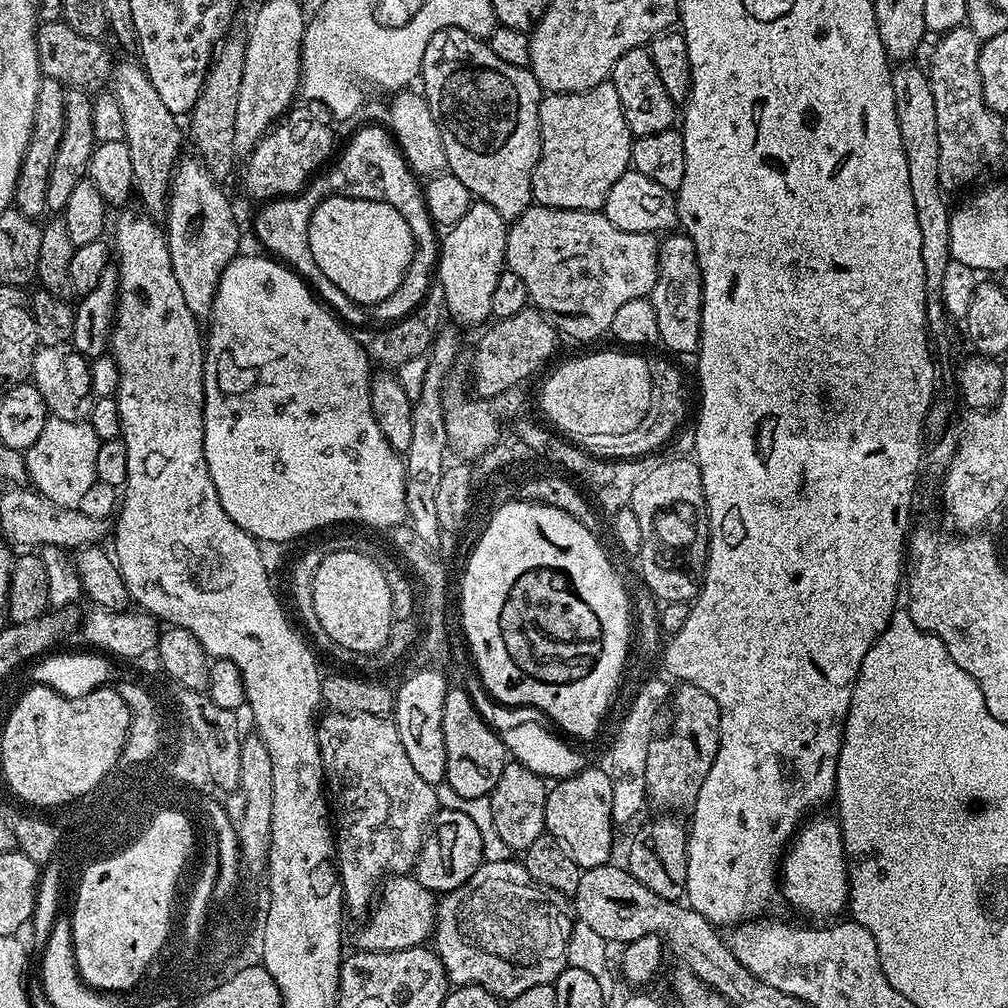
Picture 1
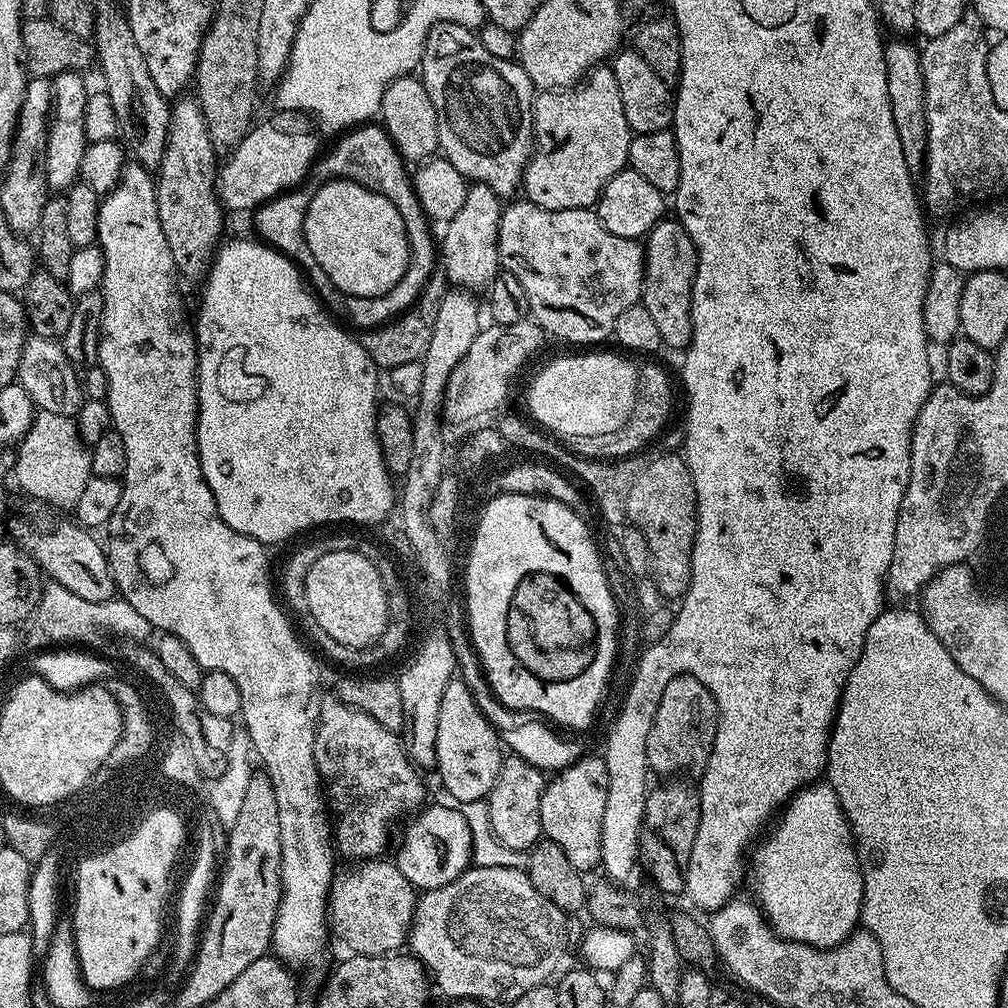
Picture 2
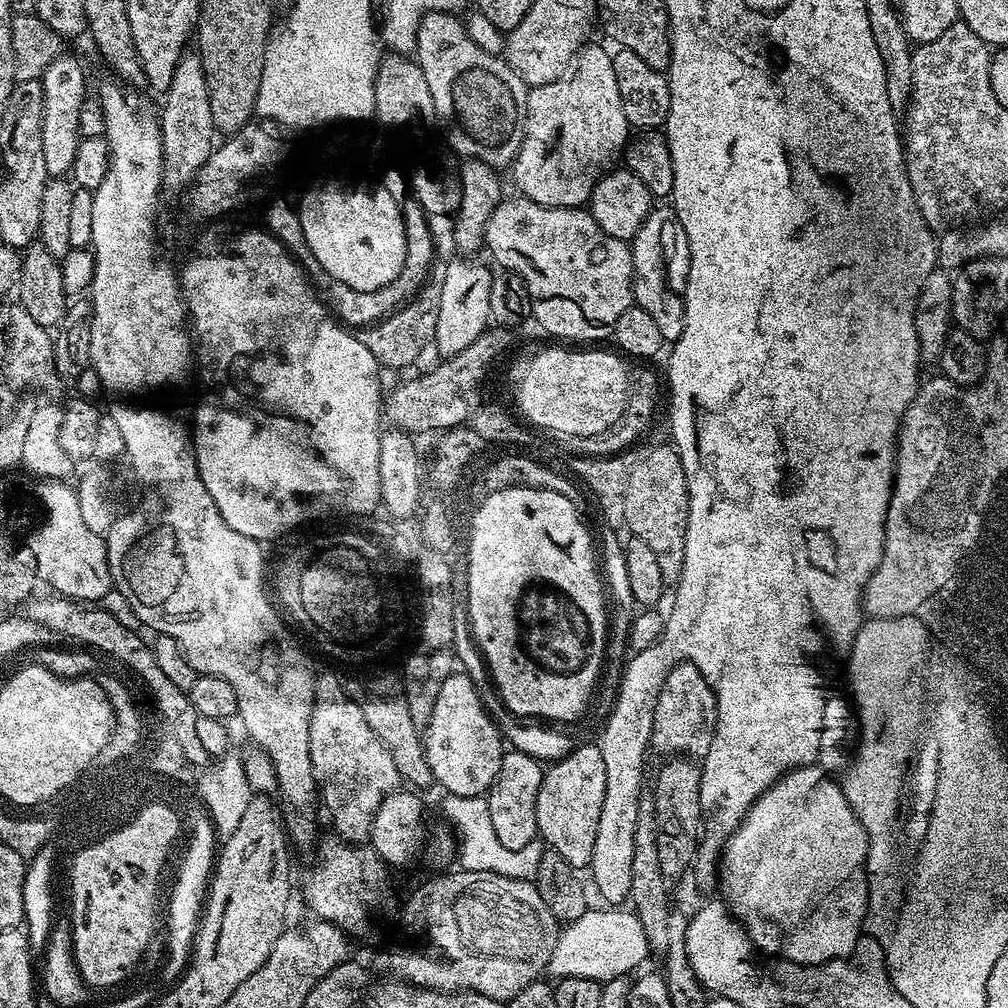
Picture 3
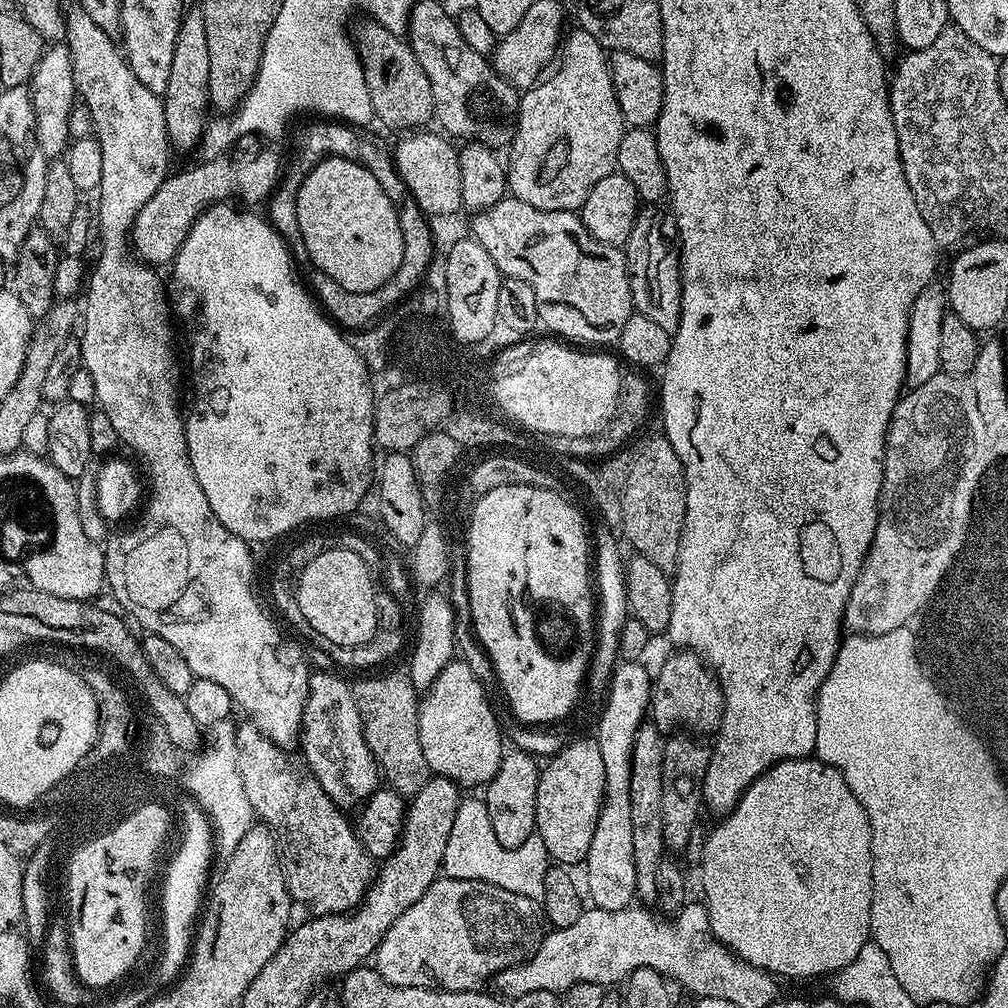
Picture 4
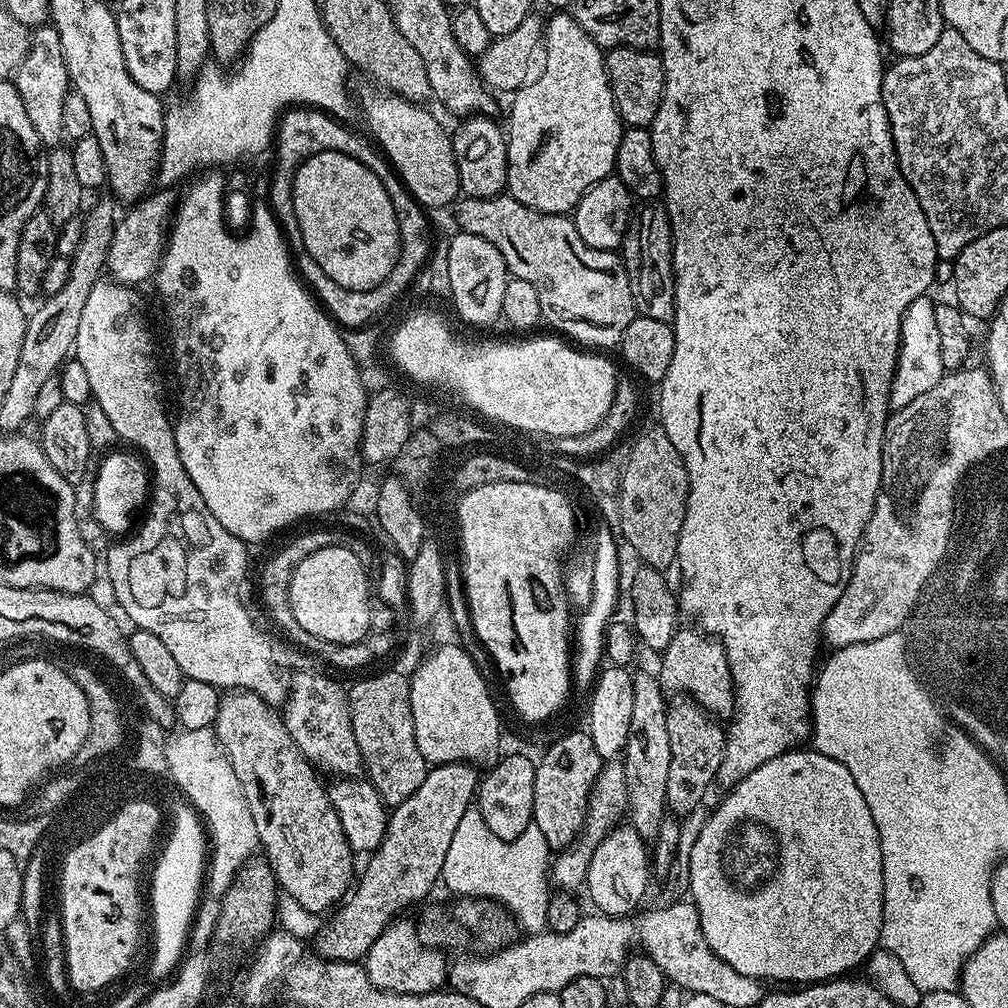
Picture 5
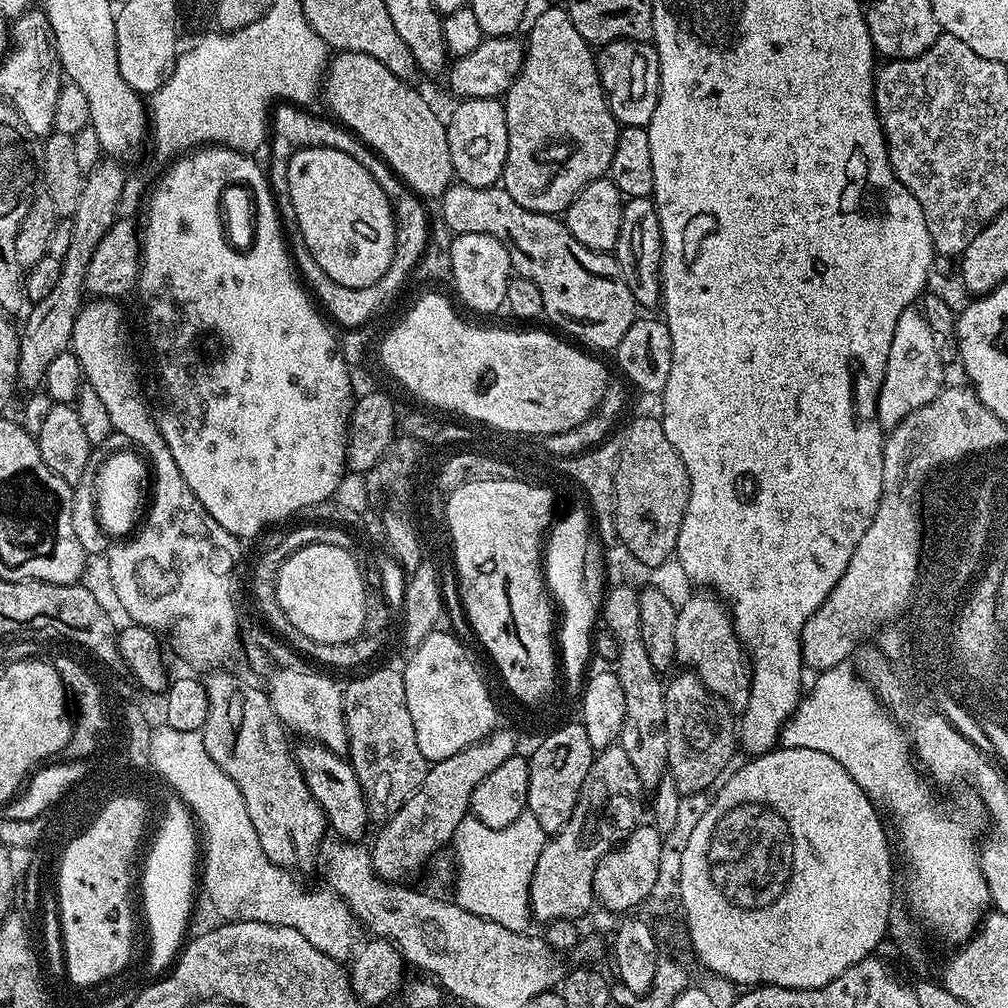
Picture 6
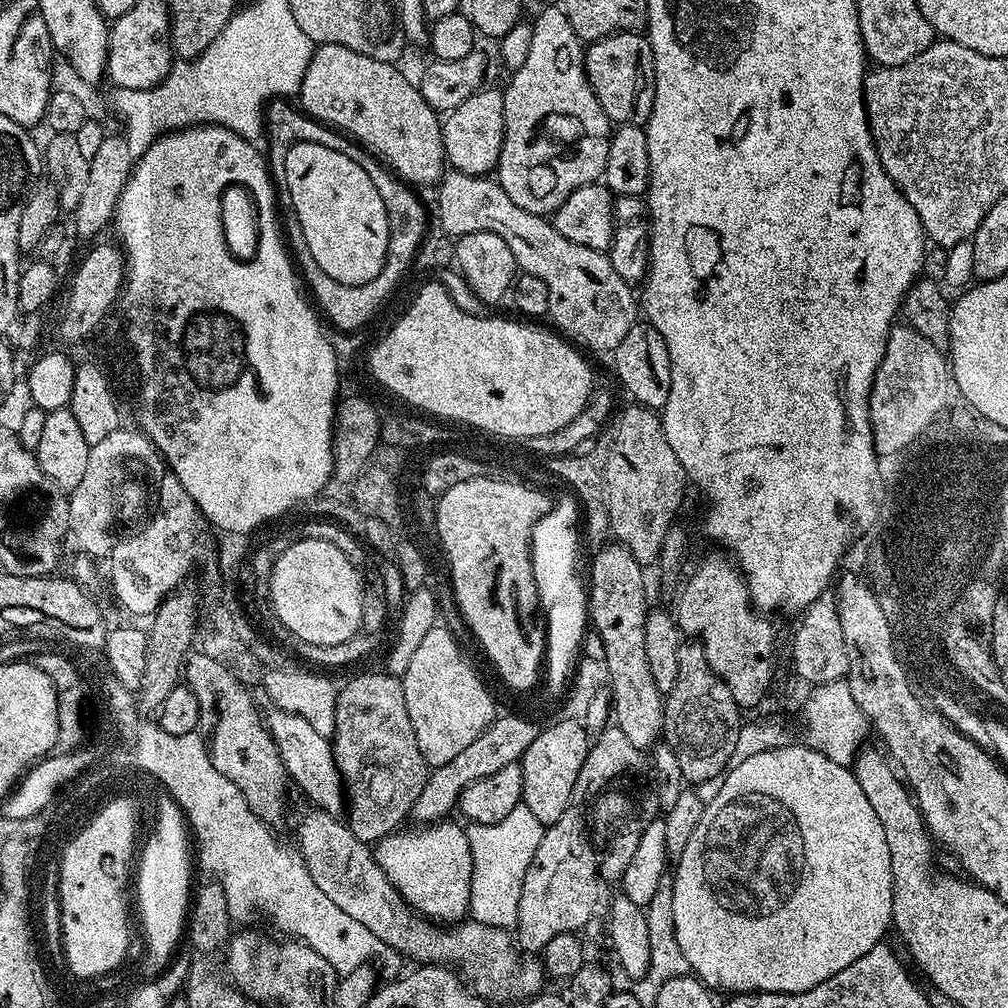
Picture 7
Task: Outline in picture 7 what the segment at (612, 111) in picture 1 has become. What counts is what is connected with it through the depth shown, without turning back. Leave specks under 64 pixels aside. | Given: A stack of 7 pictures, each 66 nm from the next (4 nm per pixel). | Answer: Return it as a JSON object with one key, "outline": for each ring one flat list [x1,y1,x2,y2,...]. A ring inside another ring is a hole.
{"outline":[[563,7,542,9,531,25,530,54,526,54,526,62,511,73,512,81,503,89,504,141,498,179,502,190,506,190,522,210,547,217,560,208,574,190,597,183,603,177,610,121,588,84,582,41,574,34,574,26,570,26]]}

